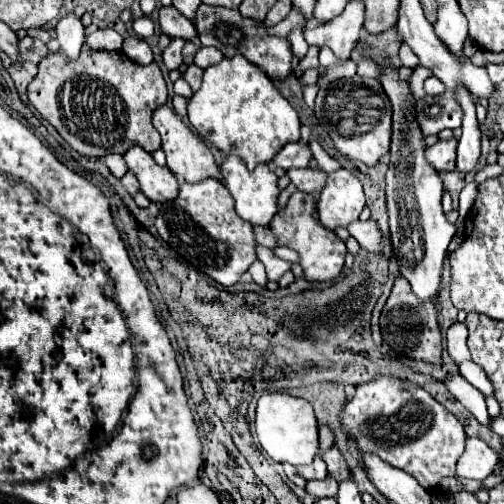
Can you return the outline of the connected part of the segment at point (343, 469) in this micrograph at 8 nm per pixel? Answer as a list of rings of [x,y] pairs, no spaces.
[[[330,447],[330,449],[322,451],[320,457],[328,465],[328,471],[334,475],[334,479],[344,481],[344,477],[348,475],[348,465],[346,465],[346,461],[342,457],[342,451],[338,447]]]

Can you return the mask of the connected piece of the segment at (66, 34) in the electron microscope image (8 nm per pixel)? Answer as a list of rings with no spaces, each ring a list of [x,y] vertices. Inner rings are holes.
[[[74,13],[64,15],[56,25],[56,33],[60,41],[60,53],[66,55],[68,59],[78,57],[80,47],[84,43],[84,25],[80,17],[76,17]]]

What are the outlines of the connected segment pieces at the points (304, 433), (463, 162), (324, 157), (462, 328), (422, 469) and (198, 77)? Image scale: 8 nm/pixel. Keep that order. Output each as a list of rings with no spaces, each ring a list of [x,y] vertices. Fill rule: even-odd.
[[[266,393],[258,399],[256,409],[256,433],[262,449],[278,463],[310,465],[318,453],[318,423],[312,405],[302,397],[288,393]]]
[[[456,89],[454,95],[458,97],[462,109],[464,109],[464,121],[462,121],[462,137],[458,139],[458,169],[464,173],[474,171],[478,159],[480,159],[480,129],[476,121],[474,111],[474,99],[466,89]]]
[[[310,139],[310,145],[312,145],[312,153],[314,153],[314,159],[316,159],[316,163],[318,163],[318,167],[322,169],[322,171],[326,171],[326,173],[332,173],[332,171],[338,171],[342,165],[334,159],[334,157],[330,157],[322,147],[320,147],[320,143],[316,141],[316,139]]]
[[[454,323],[448,333],[446,333],[446,339],[448,339],[448,353],[450,357],[460,363],[460,361],[466,361],[470,359],[470,351],[466,347],[466,337],[468,337],[468,327],[464,323]]]
[[[376,375],[372,381],[358,385],[354,399],[350,403],[346,403],[346,407],[342,409],[340,421],[342,421],[342,429],[354,439],[358,453],[360,451],[376,453],[390,465],[410,473],[432,495],[440,491],[440,481],[444,477],[456,475],[456,463],[466,447],[464,425],[444,405],[440,405],[422,387],[418,387],[410,381],[398,379],[398,377],[390,377],[390,375]]]
[[[196,64],[188,66],[186,73],[184,73],[184,79],[188,82],[188,85],[192,87],[192,91],[198,91],[200,89],[200,83],[202,83],[202,69]]]

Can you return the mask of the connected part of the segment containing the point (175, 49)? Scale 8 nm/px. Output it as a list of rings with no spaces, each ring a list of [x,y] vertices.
[[[172,39],[170,45],[164,49],[164,65],[168,71],[178,69],[182,65],[182,47],[186,45],[186,39]]]

